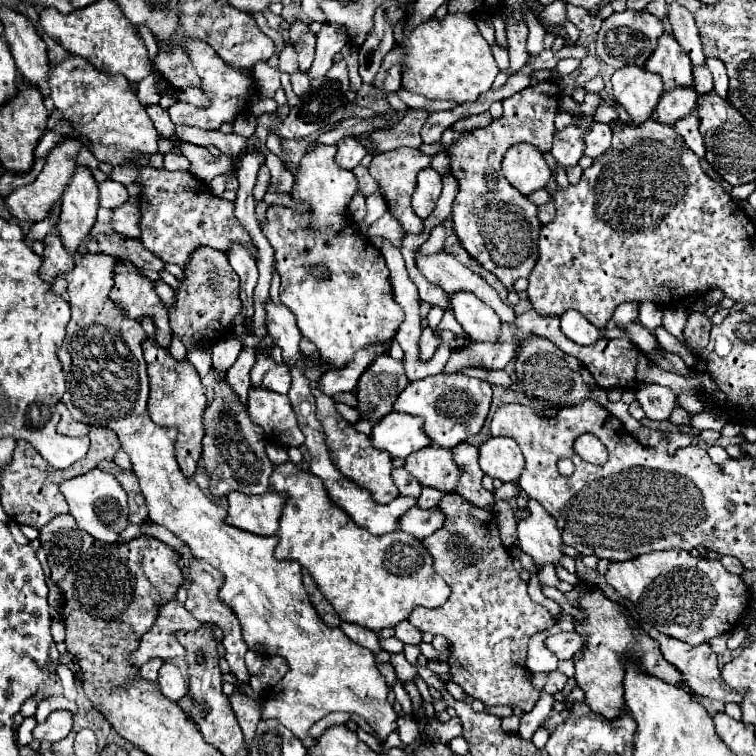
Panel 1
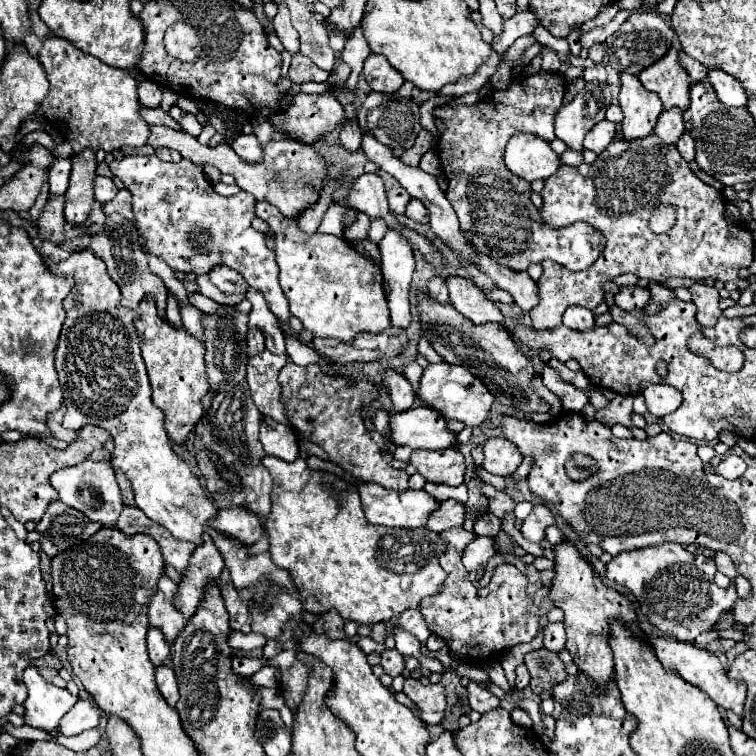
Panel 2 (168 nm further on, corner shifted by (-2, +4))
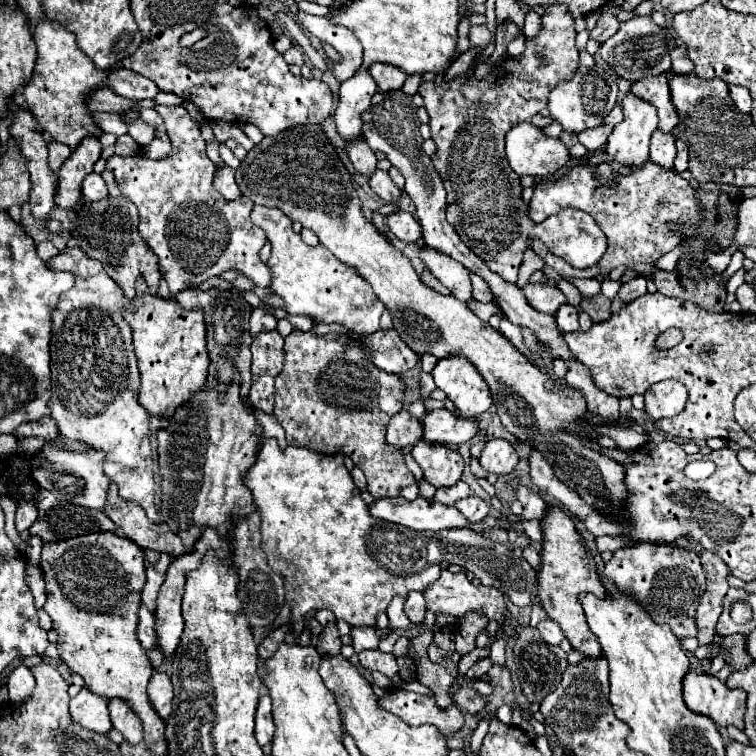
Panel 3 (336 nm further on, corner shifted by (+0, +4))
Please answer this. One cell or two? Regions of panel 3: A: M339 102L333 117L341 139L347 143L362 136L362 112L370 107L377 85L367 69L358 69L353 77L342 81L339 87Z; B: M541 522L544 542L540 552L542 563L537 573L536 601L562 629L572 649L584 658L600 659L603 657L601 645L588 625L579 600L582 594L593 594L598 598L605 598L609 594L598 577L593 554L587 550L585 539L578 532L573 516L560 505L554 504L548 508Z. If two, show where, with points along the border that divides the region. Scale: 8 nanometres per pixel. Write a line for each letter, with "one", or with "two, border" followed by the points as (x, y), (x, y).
A: one
B: one

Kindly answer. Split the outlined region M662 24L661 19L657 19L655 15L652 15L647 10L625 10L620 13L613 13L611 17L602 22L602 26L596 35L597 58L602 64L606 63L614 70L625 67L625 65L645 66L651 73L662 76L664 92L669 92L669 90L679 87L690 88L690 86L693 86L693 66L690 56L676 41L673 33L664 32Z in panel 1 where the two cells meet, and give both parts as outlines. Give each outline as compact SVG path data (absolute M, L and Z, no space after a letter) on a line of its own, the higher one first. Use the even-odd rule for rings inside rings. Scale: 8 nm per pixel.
M625 10L613 13L608 17L596 35L596 56L602 64L611 66L614 70L625 65L645 66L646 60L656 48L658 38L664 34L662 20L647 10Z
M664 32L658 38L656 48L649 60L646 60L645 68L662 76L664 92L693 86L693 66L690 56L676 41L673 33Z

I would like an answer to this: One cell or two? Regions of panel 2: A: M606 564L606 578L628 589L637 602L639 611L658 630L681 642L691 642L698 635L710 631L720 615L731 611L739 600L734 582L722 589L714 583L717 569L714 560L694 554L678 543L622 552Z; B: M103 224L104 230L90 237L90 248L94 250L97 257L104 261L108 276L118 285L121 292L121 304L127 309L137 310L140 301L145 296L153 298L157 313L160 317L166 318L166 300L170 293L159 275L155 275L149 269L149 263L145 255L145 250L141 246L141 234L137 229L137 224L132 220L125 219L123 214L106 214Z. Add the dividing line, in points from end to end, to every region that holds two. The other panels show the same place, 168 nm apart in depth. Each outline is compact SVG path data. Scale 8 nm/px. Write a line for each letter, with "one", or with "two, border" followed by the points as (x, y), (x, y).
A: one
B: one

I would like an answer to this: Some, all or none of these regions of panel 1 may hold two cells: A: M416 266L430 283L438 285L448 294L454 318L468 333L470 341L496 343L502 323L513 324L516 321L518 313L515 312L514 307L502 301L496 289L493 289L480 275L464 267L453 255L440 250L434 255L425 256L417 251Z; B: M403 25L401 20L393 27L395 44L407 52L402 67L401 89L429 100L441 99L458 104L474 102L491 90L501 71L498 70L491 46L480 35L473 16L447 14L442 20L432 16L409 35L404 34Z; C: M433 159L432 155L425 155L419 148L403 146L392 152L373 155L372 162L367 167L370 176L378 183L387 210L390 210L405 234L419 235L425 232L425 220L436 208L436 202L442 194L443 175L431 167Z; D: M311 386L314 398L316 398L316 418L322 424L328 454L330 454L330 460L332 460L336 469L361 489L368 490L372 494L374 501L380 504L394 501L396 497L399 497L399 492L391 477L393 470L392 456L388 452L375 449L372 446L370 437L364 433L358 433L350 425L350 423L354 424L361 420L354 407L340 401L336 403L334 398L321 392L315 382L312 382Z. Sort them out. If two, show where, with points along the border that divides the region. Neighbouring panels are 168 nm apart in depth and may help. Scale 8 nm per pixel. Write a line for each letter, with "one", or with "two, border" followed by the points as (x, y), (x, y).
A: two, border (449, 296), (453, 292), (460, 290), (473, 292), (503, 321)
B: one
C: two, border (430, 167), (422, 168), (417, 173), (415, 188), (410, 198), (413, 210), (424, 220)
D: two, border (335, 402), (334, 408), (349, 423)

